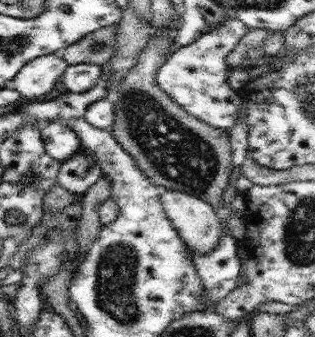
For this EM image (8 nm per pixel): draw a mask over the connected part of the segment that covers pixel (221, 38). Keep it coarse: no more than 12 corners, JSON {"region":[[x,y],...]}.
{"region":[[225,16],[174,49],[155,77],[189,115],[225,133],[242,96],[227,57],[249,28]]}

